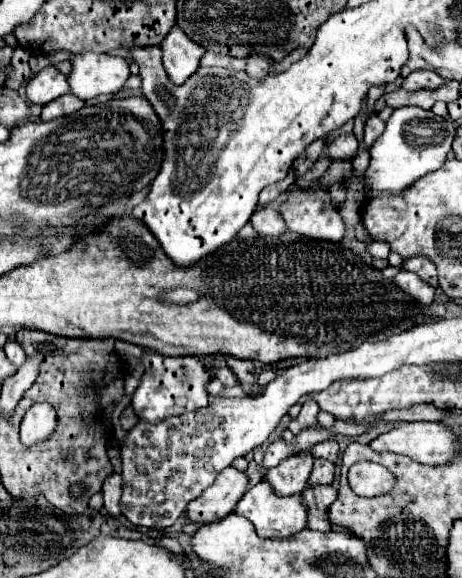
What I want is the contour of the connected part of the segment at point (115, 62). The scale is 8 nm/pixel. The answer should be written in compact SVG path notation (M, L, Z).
M71 53L71 73L67 75L69 93L87 101L103 93L119 93L129 79L129 65L121 57L107 53Z

